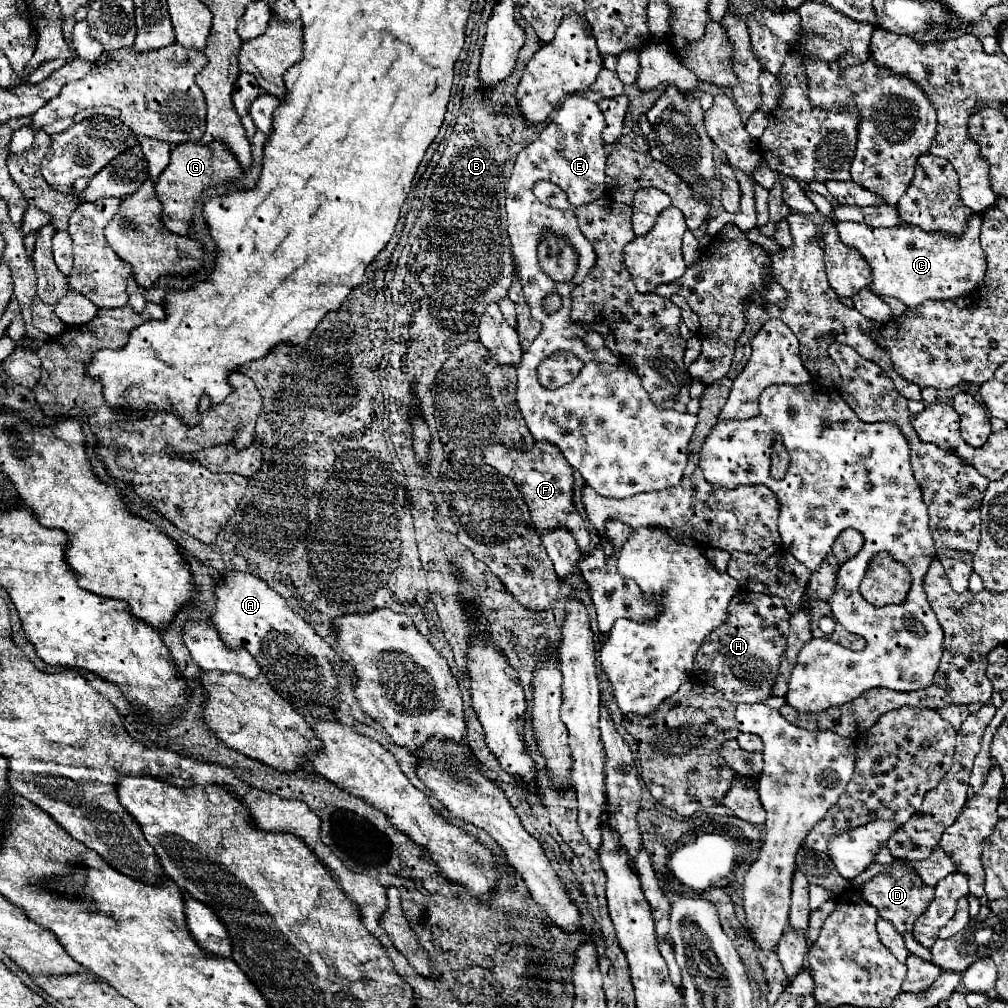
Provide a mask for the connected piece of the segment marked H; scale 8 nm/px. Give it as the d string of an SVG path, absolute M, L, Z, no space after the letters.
M738 592L728 606L726 622L706 636L700 644L694 674L704 674L716 690L724 692L730 702L766 702L770 698L770 684L778 674L778 660L786 648L788 618L782 600L778 596L766 596L760 592Z

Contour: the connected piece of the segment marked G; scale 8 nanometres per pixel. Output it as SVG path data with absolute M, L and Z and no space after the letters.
M184 142L172 148L170 164L156 180L156 198L162 204L162 222L174 234L186 234L192 224L192 210L196 198L206 190L222 182L234 182L242 176L242 168L230 148L222 142Z

